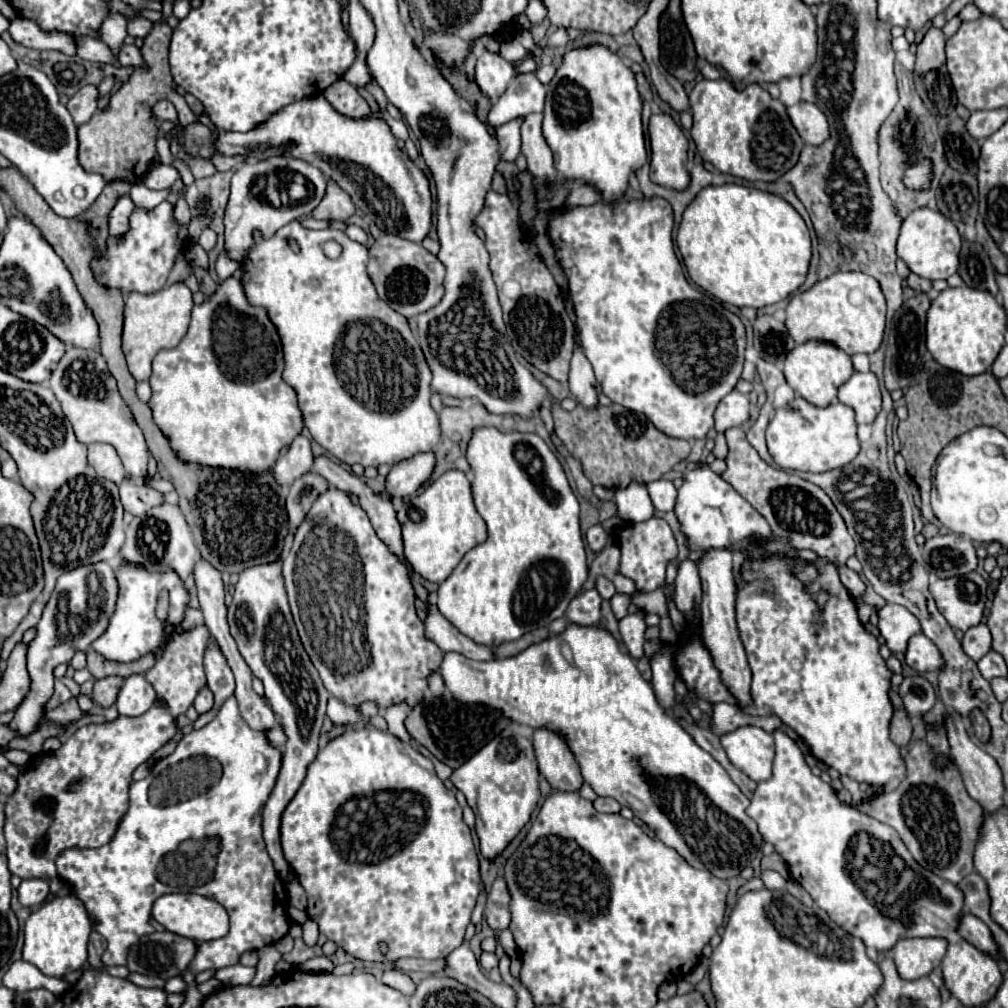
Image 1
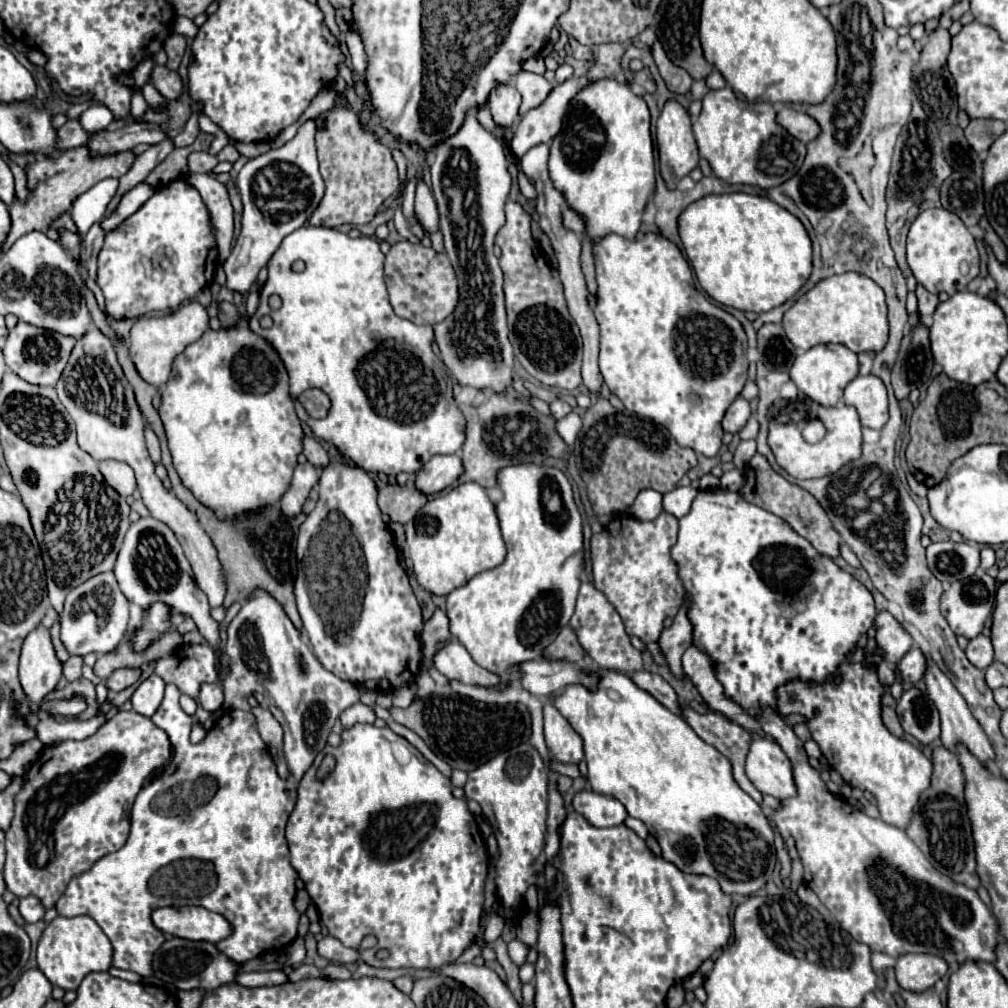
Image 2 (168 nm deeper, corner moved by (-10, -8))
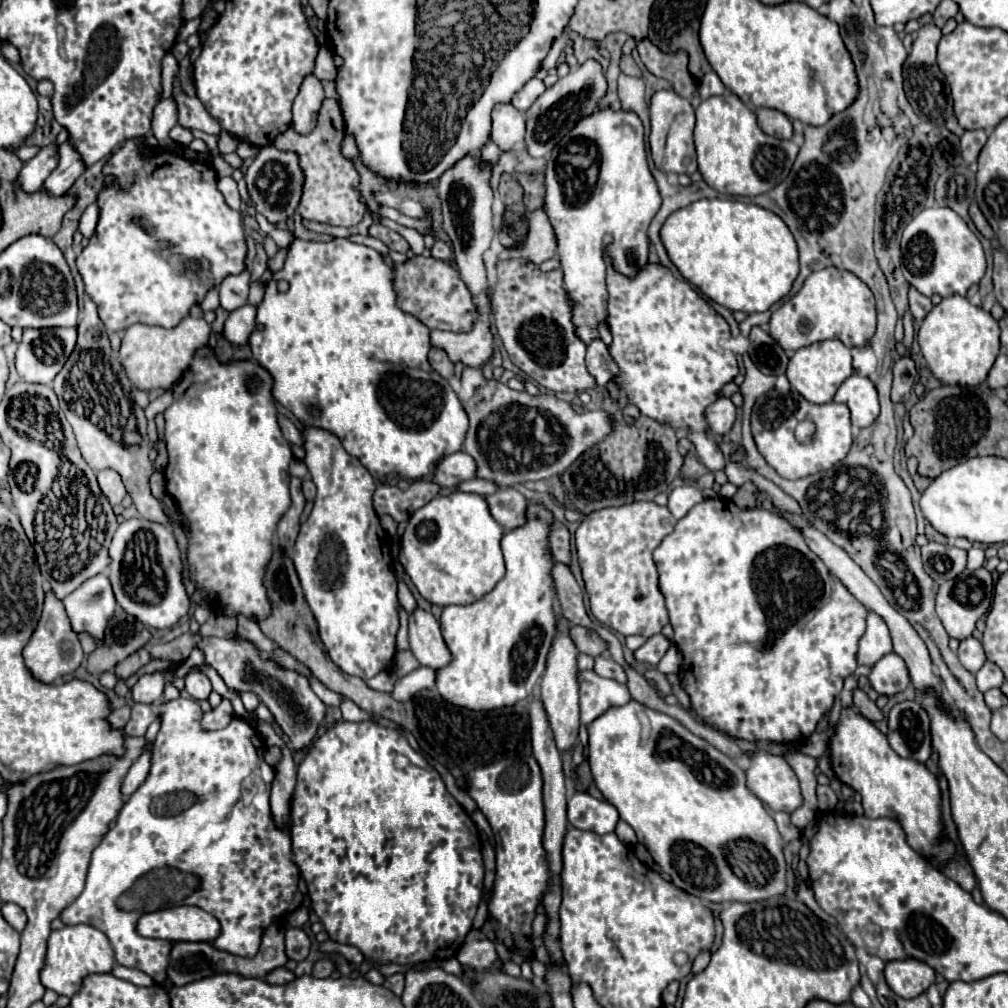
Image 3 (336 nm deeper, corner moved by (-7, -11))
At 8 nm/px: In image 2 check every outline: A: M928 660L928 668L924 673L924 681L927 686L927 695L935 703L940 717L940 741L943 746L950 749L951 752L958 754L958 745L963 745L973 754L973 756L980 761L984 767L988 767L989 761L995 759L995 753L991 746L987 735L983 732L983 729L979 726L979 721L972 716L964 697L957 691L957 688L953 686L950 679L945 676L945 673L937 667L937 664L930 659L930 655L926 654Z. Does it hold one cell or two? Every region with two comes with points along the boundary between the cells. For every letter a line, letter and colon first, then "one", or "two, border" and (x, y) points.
A: one

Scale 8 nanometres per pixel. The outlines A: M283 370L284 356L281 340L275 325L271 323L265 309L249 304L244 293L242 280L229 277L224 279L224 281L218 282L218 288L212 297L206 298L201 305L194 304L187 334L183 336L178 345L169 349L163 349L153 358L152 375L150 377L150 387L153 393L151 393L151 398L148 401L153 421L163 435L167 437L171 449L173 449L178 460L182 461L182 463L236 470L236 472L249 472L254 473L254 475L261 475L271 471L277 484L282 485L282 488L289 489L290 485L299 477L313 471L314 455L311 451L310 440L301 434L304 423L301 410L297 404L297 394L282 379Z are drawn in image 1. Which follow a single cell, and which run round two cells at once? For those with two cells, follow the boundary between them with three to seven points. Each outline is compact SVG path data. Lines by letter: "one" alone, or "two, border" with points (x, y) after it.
A: two, border (300, 434), (280, 454), (271, 470)

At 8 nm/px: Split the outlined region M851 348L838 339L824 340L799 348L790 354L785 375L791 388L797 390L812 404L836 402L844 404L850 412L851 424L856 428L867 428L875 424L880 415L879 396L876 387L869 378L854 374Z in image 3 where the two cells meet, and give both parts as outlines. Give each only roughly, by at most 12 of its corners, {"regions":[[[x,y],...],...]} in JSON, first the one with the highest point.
{"regions":[[[824,340],[790,354],[785,375],[812,404],[854,374],[851,348]],[[852,374],[833,402],[848,407],[851,424],[867,428],[880,415],[876,387]]]}

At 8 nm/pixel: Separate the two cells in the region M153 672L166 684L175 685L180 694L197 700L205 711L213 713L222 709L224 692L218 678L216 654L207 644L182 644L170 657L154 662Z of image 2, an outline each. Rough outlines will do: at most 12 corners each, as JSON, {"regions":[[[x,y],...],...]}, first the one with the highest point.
{"regions":[[[182,644],[153,672],[195,700],[219,682],[216,654]],[[220,682],[204,683],[198,703],[209,713],[222,709],[224,692]]]}

